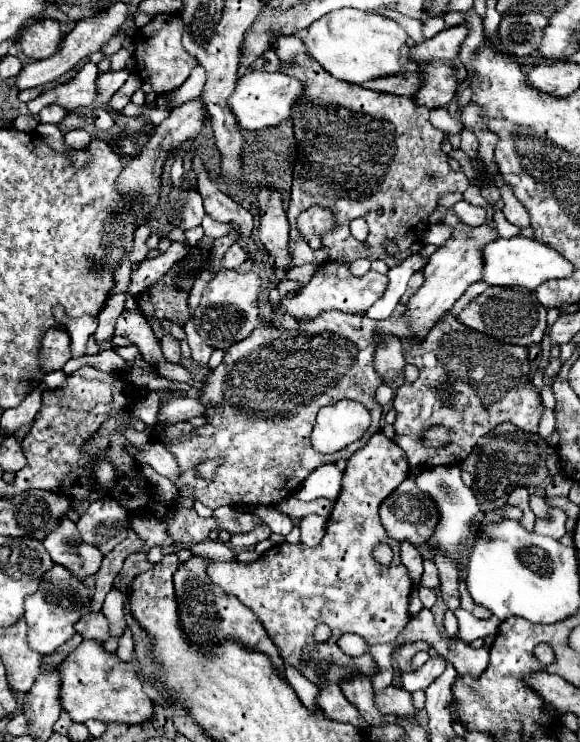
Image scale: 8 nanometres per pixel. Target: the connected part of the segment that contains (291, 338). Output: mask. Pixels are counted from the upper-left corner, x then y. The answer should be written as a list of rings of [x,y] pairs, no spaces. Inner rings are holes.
[[[334,310],[330,314],[322,314],[322,318],[316,318],[314,322],[300,322],[300,330],[258,326],[248,338],[230,346],[226,350],[222,364],[214,368],[212,374],[206,378],[204,392],[200,396],[204,402],[208,402],[208,412],[206,412],[208,426],[194,428],[190,436],[176,438],[168,444],[170,454],[178,460],[182,470],[182,478],[178,484],[190,484],[194,488],[196,498],[208,508],[218,508],[224,504],[272,506],[278,500],[292,496],[316,466],[336,462],[338,458],[350,458],[354,450],[362,448],[368,442],[368,438],[380,430],[382,406],[374,398],[376,388],[380,386],[378,384],[380,378],[376,378],[376,370],[374,370],[374,352],[382,336],[394,336],[400,342],[410,340],[414,334],[406,322],[406,314],[390,316],[386,320],[370,320],[360,314],[354,316]],[[344,398],[362,402],[372,414],[372,424],[358,442],[346,446],[342,452],[320,454],[310,444],[310,434],[316,422],[316,414],[322,406],[334,404]],[[204,456],[226,458],[224,466],[216,472],[214,480],[208,484],[196,476],[196,468],[194,468]]]

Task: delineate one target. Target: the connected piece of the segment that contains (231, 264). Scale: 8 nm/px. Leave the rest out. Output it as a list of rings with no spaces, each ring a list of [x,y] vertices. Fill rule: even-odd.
[[[236,242],[234,246],[230,246],[228,254],[222,260],[222,268],[240,268],[244,262],[248,260],[248,252]]]

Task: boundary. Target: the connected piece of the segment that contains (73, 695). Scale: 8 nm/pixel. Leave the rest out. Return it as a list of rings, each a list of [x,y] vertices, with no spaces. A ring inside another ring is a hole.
[[[84,640],[60,664],[62,670],[62,706],[74,722],[90,718],[100,722],[144,724],[154,714],[154,700],[144,694],[142,680],[134,670],[134,662],[124,662],[116,652],[108,652],[98,640]]]

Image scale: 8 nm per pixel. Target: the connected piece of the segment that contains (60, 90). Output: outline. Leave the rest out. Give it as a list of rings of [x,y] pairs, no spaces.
[[[86,62],[84,68],[76,74],[74,80],[58,85],[46,94],[40,94],[38,98],[28,102],[30,114],[38,114],[44,106],[58,104],[67,111],[90,108],[94,100],[98,98],[98,86],[96,86],[96,64]]]

